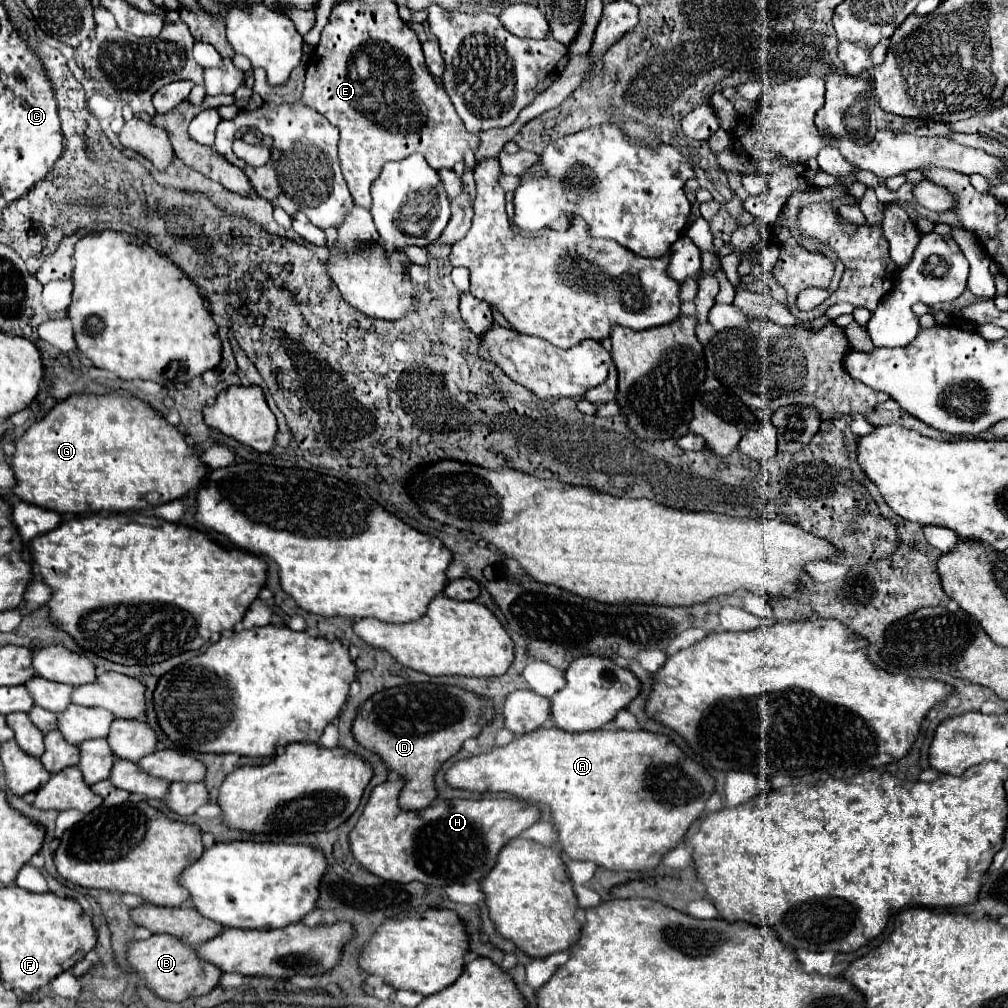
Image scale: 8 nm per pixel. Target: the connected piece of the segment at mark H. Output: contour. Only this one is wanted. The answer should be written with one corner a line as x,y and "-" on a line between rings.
395,780
395,782
383,782
379,786
375,786
371,790
371,796
363,808
363,814
361,818
357,820
355,828
351,830
349,834
349,850
353,854
353,858
357,860
357,864
373,874
377,874
379,878
383,880
389,880
389,882
413,882
413,880
419,880
423,884
429,884
429,886
449,886
449,884
465,884
465,882
477,882
483,878
483,874
487,874
491,870
491,866
495,864
497,860
497,854
499,850
511,840
511,838
517,838
523,830
527,830
531,824
535,824
539,820
539,810
529,804
529,802
523,802
523,800
515,800
515,798
497,798
497,800
441,800
433,806
427,806
419,812
405,812
405,810
399,810
397,808
397,794
401,790
403,782
401,780

